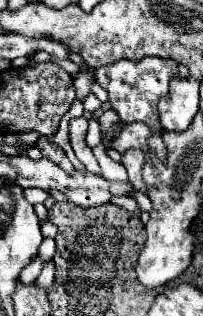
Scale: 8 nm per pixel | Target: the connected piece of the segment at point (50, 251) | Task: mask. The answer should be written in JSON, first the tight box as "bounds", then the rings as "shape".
{"bounds":[39,238,55,262],"shape":[[[45,238],[39,246],[39,256],[43,258],[43,262],[49,262],[53,258],[53,254],[55,254],[55,242],[53,242],[53,238]]]}

